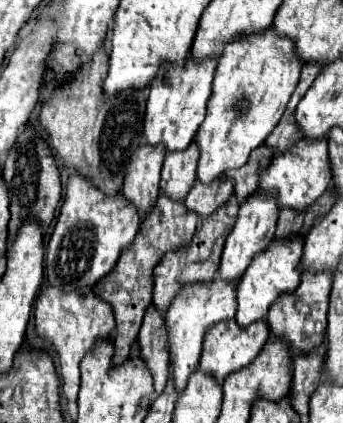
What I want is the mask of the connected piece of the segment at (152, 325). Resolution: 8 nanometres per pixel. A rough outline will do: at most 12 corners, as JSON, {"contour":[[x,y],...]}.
{"contour":[[150,305],[138,335],[140,357],[160,395],[168,381],[164,317]]}

